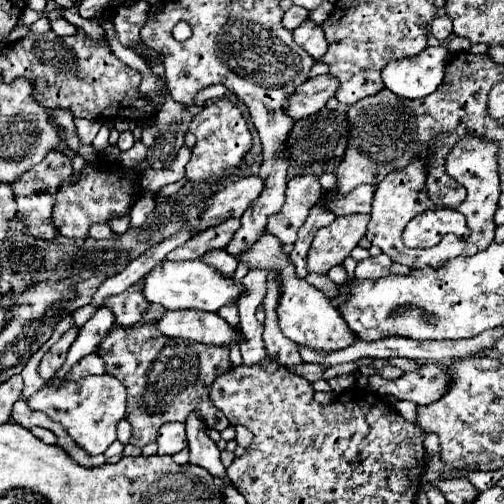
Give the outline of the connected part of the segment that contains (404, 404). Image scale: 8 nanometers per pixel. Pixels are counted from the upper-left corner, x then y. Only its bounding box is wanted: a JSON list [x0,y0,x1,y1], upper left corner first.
[395,401,417,423]

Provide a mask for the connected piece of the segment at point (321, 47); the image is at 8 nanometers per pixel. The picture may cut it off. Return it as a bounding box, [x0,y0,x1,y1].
[293,21,329,61]

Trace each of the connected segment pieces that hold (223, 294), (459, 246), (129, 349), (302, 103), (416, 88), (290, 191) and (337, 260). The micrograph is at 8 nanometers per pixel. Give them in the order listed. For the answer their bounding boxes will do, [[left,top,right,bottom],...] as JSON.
[[145,261,245,311],[367,137,501,267],[97,323,231,447],[283,75,337,119],[383,47,451,99],[267,175,323,243],[307,215,369,275]]

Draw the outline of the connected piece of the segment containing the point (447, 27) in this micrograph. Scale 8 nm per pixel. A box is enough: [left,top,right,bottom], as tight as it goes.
[431,15,453,41]

